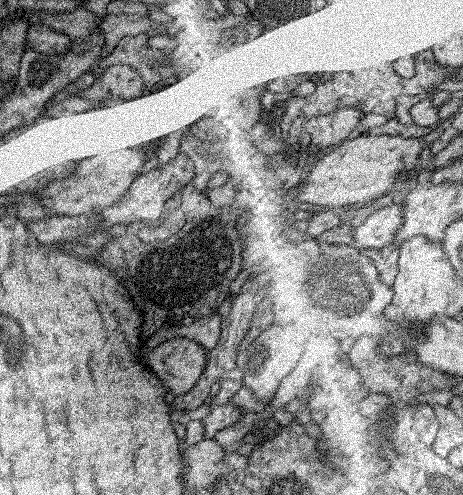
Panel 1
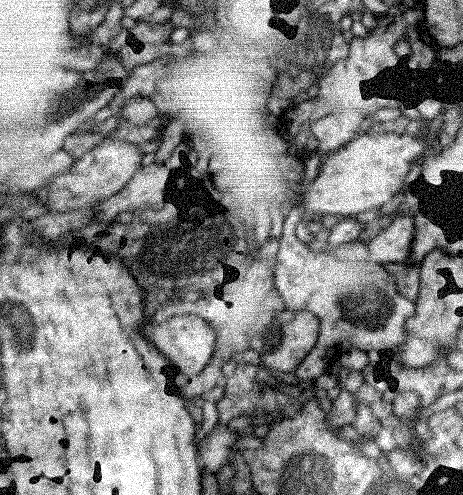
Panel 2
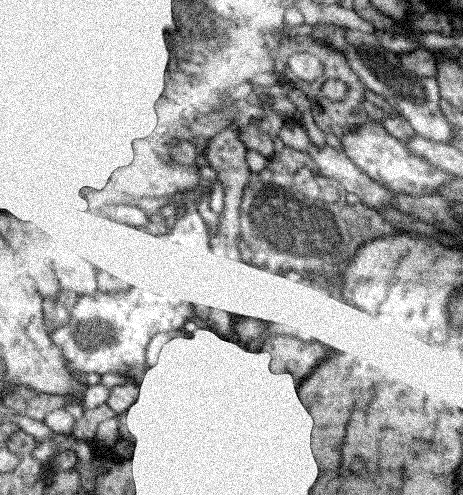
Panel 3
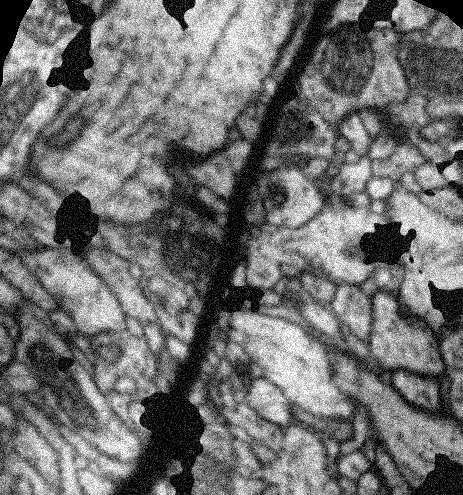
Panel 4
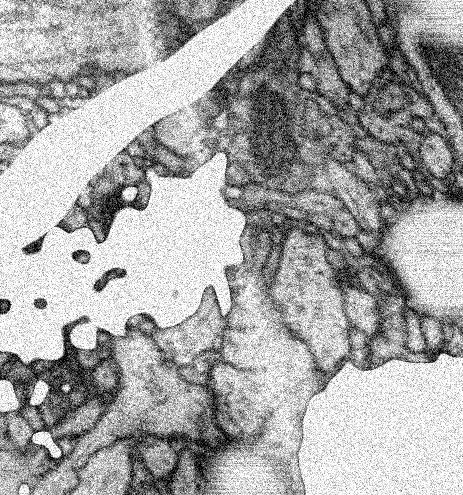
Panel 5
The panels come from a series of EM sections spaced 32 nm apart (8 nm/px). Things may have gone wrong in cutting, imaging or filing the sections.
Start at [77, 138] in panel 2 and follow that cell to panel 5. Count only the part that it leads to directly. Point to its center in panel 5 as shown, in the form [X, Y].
[385, 34]

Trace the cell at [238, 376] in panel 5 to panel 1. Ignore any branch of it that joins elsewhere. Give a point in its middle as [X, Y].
[430, 207]

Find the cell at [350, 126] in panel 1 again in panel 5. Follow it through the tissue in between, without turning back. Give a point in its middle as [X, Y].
[362, 315]

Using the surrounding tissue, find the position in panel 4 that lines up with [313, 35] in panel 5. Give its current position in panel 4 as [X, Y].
[92, 256]

